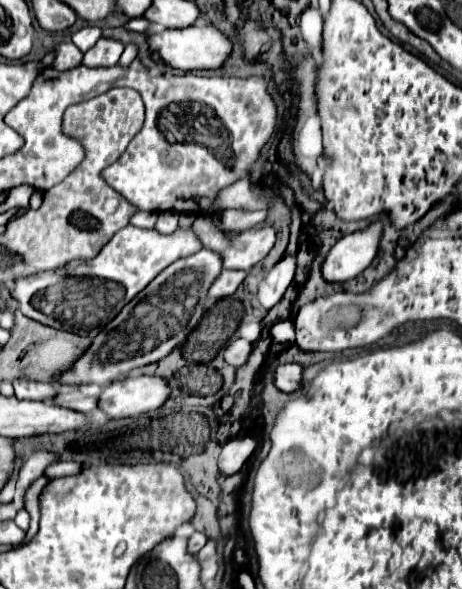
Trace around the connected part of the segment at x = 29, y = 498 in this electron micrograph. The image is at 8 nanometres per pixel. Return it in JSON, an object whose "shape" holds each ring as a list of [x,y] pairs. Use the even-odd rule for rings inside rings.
{"shape":[[[46,476],[36,478],[36,482],[32,482],[32,486],[26,490],[24,494],[24,508],[30,514],[30,526],[26,530],[26,536],[21,544],[27,544],[34,538],[34,534],[38,532],[38,520],[40,520],[40,510],[38,510],[38,496],[42,492],[42,488],[48,484]]]}

